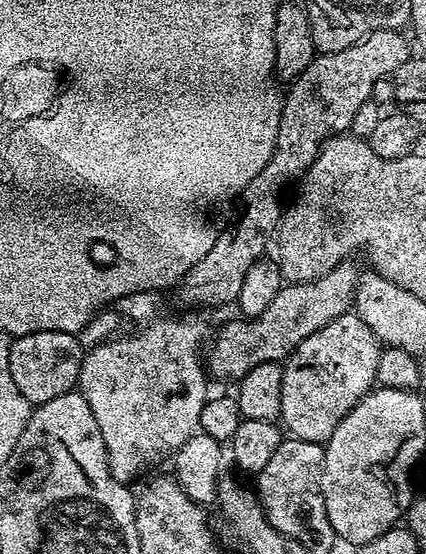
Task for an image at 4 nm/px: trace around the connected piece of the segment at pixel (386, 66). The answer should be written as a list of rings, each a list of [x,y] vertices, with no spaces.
[[[399,30],[370,32],[365,39],[357,41],[345,50],[316,55],[315,60],[309,62],[309,66],[305,66],[303,73],[288,87],[291,89],[286,89],[281,110],[281,122],[277,126],[277,142],[271,160],[265,166],[265,170],[261,170],[261,174],[257,174],[257,178],[253,178],[249,182],[249,186],[243,188],[241,204],[243,200],[247,209],[240,214],[239,221],[235,225],[232,223],[230,226],[224,227],[217,242],[213,242],[213,250],[209,250],[209,254],[205,254],[205,258],[201,258],[201,262],[197,262],[197,266],[193,266],[193,270],[184,274],[177,291],[185,303],[208,304],[211,308],[219,308],[222,304],[234,305],[238,301],[241,294],[241,282],[245,282],[245,274],[249,274],[249,266],[253,266],[256,260],[266,253],[263,251],[266,250],[267,243],[270,240],[272,243],[273,237],[278,233],[279,221],[283,219],[285,211],[283,191],[286,190],[287,183],[290,180],[298,181],[302,177],[307,167],[315,161],[319,149],[331,137],[346,133],[350,129],[353,114],[357,114],[359,107],[365,106],[365,102],[376,95],[375,87],[378,86],[379,80],[385,79],[386,76],[388,79],[400,64],[409,59],[409,52],[407,52],[409,40],[408,37],[406,40],[403,35],[404,33]]]

